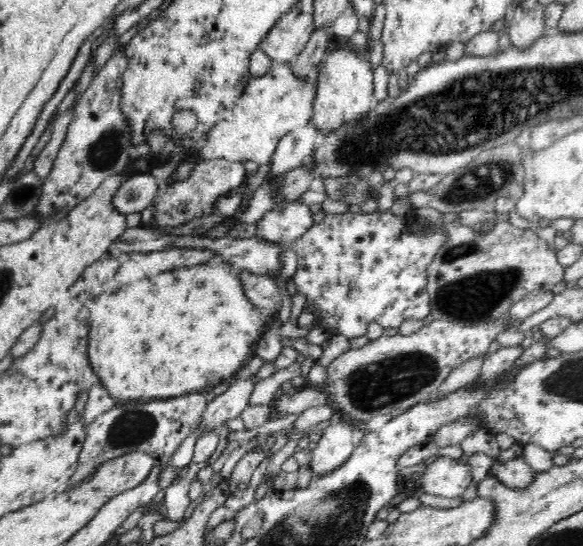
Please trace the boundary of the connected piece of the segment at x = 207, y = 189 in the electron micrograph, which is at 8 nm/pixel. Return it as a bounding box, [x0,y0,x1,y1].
[149,159,246,230]

